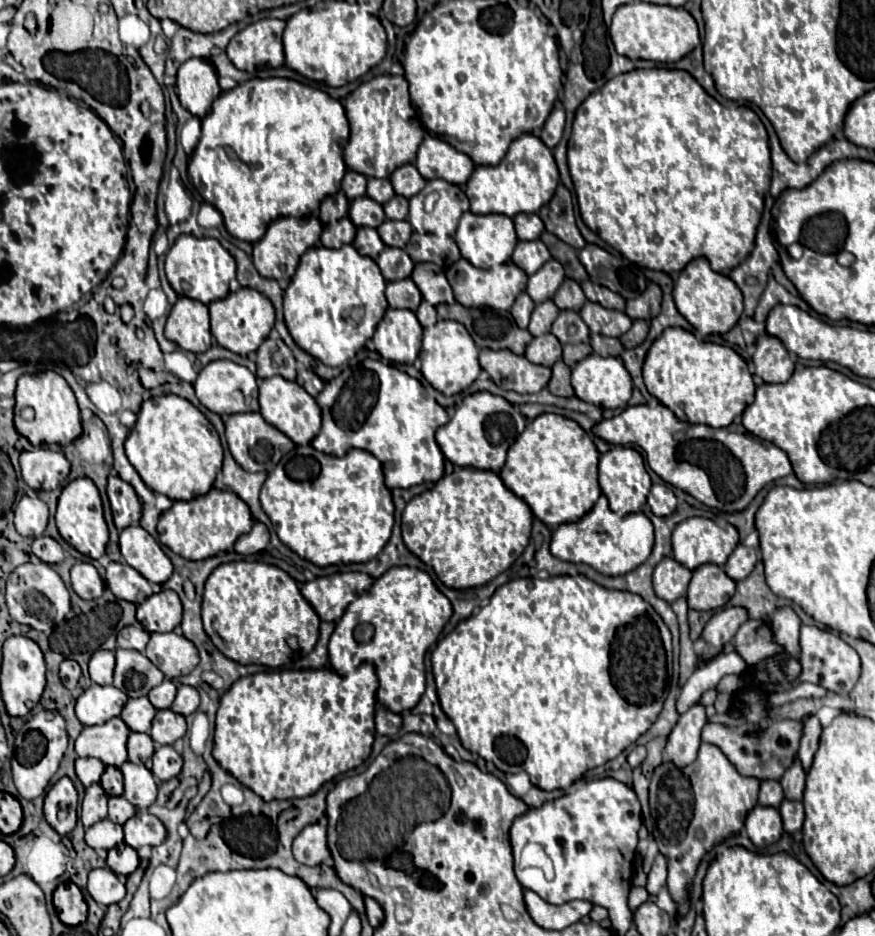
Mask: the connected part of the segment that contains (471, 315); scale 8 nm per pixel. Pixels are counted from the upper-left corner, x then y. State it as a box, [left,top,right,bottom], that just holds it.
[437,304,533,354]

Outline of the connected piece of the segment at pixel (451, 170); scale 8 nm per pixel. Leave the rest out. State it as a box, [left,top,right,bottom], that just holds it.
[415,134,475,184]

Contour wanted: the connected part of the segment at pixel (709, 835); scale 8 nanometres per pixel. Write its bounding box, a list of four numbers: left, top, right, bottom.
[649,742,759,916]

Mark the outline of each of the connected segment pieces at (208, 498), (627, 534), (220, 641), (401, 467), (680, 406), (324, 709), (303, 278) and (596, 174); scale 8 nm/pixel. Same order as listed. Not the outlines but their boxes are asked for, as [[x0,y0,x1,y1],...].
[[157,488,251,560],[551,500,653,576],[203,562,319,668],[311,360,449,490],[642,328,755,428],[213,664,379,800],[283,244,385,366],[567,68,771,272]]

